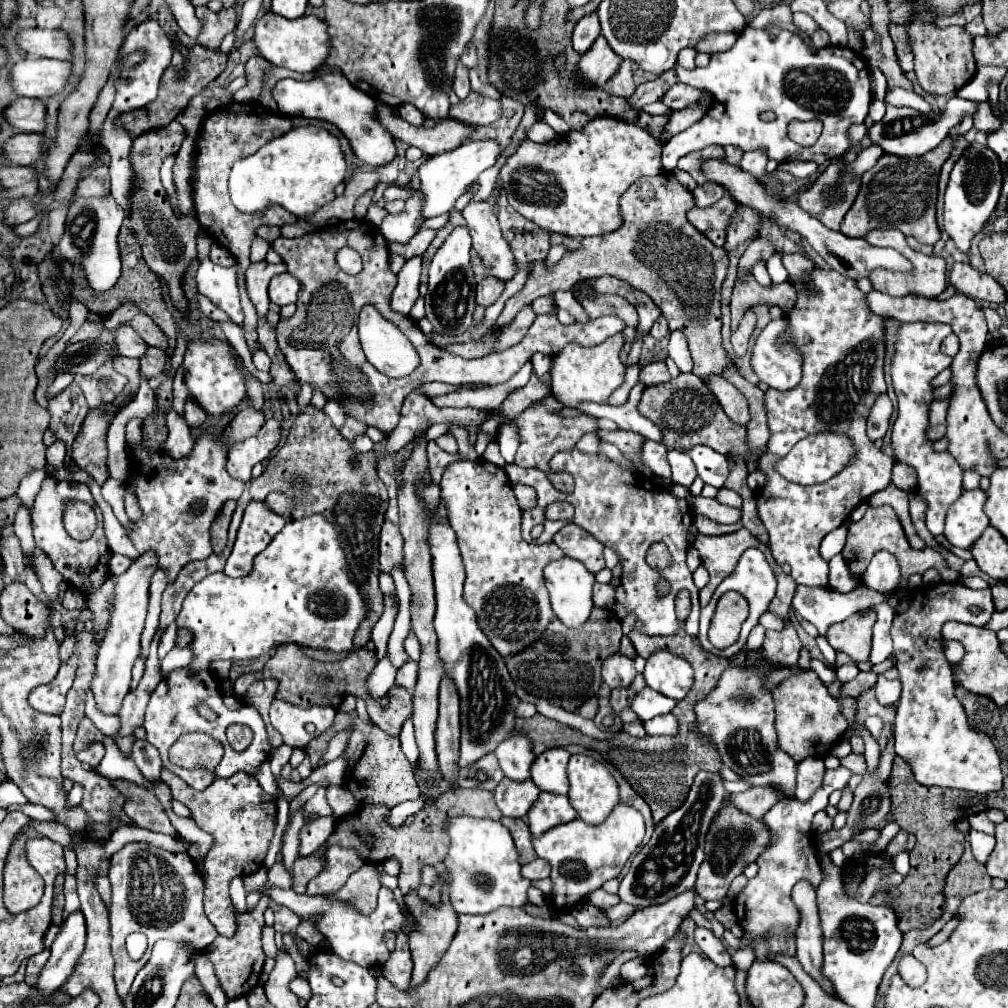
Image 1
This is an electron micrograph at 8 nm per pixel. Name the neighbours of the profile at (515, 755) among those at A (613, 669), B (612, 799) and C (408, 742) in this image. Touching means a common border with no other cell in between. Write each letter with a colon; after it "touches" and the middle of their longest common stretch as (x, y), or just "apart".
A: apart
B: apart
C: apart

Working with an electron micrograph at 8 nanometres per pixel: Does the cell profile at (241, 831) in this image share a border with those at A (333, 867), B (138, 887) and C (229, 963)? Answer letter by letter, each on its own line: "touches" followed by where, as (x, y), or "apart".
A: apart
B: touches (203, 905)
C: touches (235, 928)

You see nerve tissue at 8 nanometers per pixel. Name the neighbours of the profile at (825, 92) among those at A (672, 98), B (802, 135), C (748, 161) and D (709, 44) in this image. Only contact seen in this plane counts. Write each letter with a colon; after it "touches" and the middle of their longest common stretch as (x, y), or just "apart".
A: touches (690, 85)
B: touches (809, 119)
C: touches (758, 148)
D: touches (720, 51)

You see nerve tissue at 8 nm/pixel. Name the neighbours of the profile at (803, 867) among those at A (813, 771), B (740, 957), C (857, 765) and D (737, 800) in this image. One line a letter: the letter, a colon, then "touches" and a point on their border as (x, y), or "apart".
A: touches (814, 792)
B: touches (754, 950)
C: touches (847, 768)
D: touches (770, 808)

